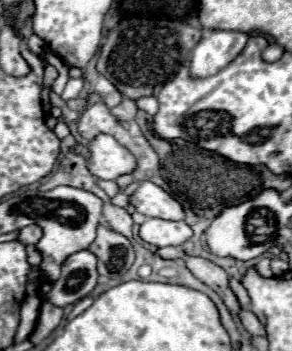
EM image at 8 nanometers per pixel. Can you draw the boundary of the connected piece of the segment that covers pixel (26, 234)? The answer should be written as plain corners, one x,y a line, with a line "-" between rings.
34,224
22,228
22,230
18,232
18,240
20,240
22,244
36,244
36,242
40,240
40,228
34,226

